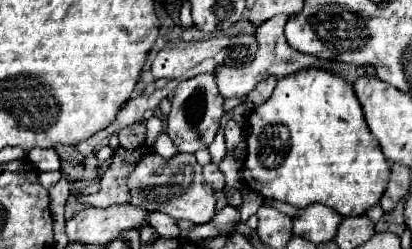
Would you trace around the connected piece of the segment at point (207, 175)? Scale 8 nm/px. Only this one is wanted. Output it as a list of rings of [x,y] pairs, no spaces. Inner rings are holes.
[[[207,164],[207,166],[203,166],[203,178],[205,178],[205,182],[207,182],[213,190],[223,190],[223,186],[225,186],[225,176],[223,176],[223,172],[217,168],[217,164]]]

